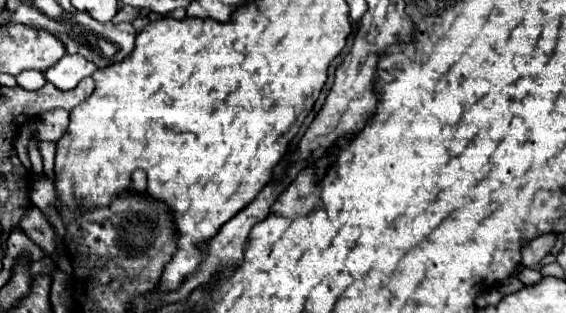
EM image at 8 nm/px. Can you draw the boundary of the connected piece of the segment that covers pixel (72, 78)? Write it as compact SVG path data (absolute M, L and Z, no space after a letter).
M64 55L56 65L52 65L52 69L48 69L44 73L44 77L56 85L62 91L70 91L74 89L84 77L92 75L96 71L96 65L92 65L92 61L80 57L80 55Z

